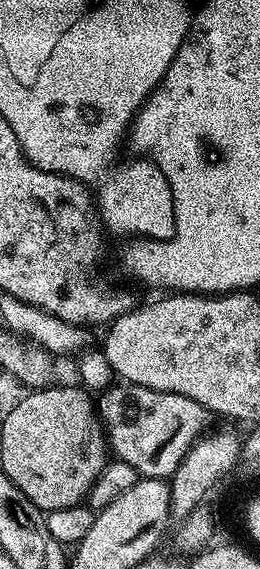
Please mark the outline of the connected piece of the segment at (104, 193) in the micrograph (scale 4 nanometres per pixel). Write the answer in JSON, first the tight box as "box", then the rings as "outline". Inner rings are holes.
{"box":[95,158,177,241],"outline":[[[137,158],[137,161],[131,162],[125,165],[123,168],[119,169],[117,172],[113,173],[109,172],[104,175],[102,182],[98,185],[99,194],[95,196],[95,205],[98,209],[98,217],[102,224],[102,227],[109,233],[109,231],[115,234],[133,234],[129,236],[138,236],[147,240],[152,241],[169,241],[173,238],[175,228],[177,225],[175,224],[175,216],[174,216],[174,200],[173,193],[171,192],[169,181],[165,176],[163,176],[163,172],[157,165],[155,165],[151,160],[145,158]]]}

